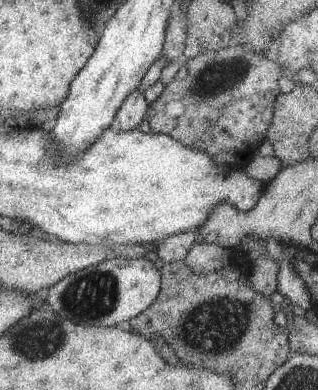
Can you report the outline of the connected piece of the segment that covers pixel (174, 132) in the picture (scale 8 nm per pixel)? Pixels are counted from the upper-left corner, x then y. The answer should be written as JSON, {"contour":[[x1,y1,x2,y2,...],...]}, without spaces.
{"contour":[[239,43,218,51,204,52,185,62,173,80,166,84,160,97,150,104,145,119,149,122,151,133,169,135,189,148,207,153,224,167,245,170,266,139,274,117,274,102,280,94,277,82,284,72,264,54,253,52]]}

